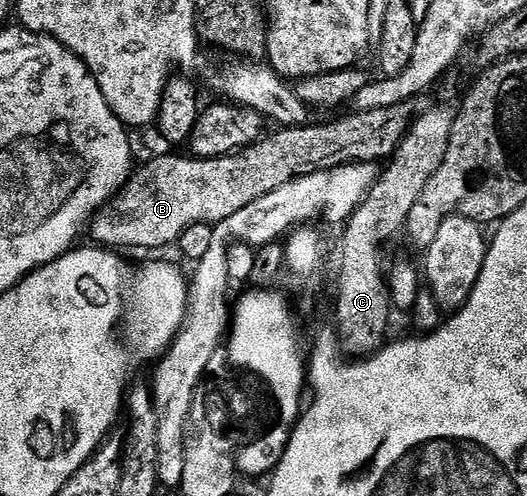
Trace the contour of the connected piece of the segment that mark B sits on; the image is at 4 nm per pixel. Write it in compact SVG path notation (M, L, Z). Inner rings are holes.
M412 102L400 103L399 105L391 105L387 109L367 109L366 111L354 110L353 115L345 115L342 119L333 119L330 123L308 123L301 127L283 127L279 132L271 134L269 137L264 136L262 139L253 143L251 146L245 148L243 152L233 152L232 155L224 155L223 158L205 158L198 159L191 155L187 157L179 157L177 155L161 155L158 159L150 161L146 167L138 166L130 175L129 180L125 182L125 186L122 187L120 193L113 199L112 203L101 208L96 215L93 216L91 222L87 227L87 235L90 235L94 239L94 244L100 245L105 249L121 249L117 247L165 247L168 245L176 244L179 236L182 235L183 230L190 228L193 224L207 224L213 226L225 219L228 219L237 210L243 209L246 205L251 205L251 202L255 201L258 197L263 197L266 193L271 193L273 189L279 188L281 185L285 185L287 181L298 179L301 176L309 176L311 173L326 171L327 169L337 168L341 164L349 163L372 163L380 162L390 158L397 147L400 145L400 141L406 134L410 124L415 118L415 110L413 111L414 104Z

